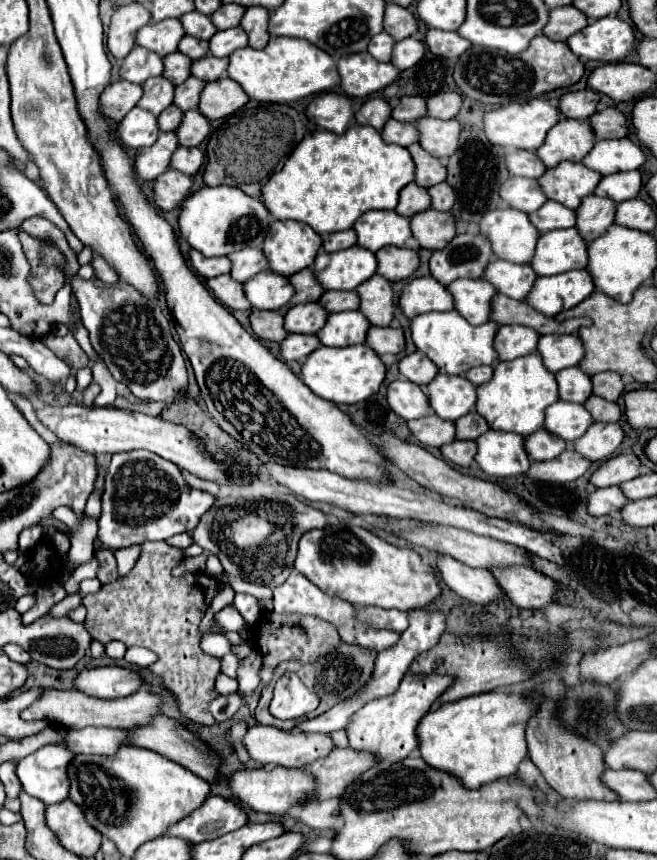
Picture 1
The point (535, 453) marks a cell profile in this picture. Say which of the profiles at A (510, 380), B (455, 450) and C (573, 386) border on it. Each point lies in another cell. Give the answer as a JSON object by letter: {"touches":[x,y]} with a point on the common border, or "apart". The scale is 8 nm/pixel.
{"A":{"touches":[534,431]},"B":"apart","C":"apart"}

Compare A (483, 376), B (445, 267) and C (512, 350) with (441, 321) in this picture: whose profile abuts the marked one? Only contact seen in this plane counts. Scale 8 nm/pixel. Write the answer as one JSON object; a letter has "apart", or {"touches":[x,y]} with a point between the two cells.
{"A":{"touches":[478,365]},"B":"apart","C":{"touches":[493,346]}}

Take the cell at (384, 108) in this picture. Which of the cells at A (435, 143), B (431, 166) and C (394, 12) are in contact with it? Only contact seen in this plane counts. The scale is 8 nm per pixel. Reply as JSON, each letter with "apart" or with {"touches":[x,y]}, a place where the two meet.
{"A":"apart","B":"apart","C":"apart"}

